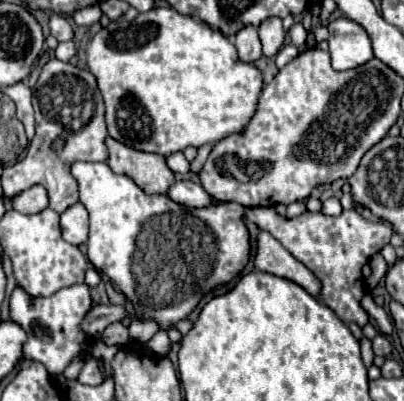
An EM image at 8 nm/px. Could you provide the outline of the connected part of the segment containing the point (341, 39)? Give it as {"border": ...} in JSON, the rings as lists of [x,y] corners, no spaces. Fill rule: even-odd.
{"border":[[[349,18],[329,22],[329,54],[335,70],[351,70],[373,58],[373,48],[365,28]]]}

